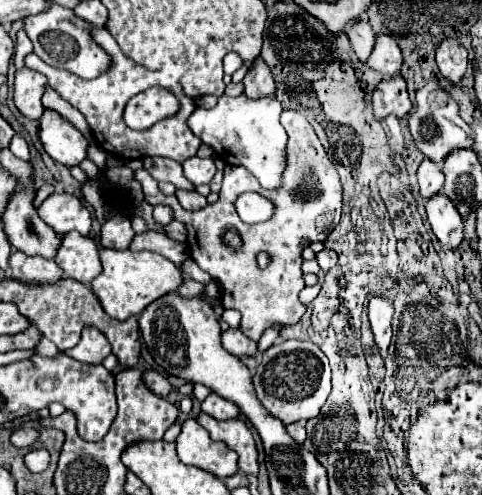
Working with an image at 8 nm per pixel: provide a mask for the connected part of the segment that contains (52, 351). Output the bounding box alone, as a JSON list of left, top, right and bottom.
[34,337,58,357]

